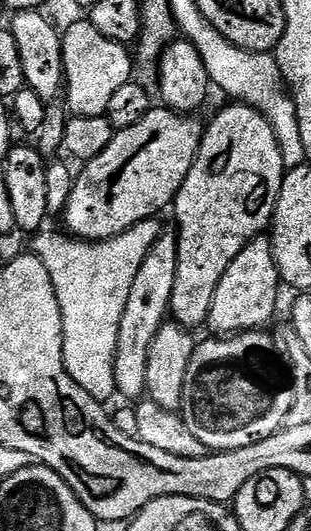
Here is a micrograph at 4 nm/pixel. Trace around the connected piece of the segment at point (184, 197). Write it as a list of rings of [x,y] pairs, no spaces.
[[[227,103],[227,106],[206,126],[199,154],[191,164],[189,175],[175,196],[173,210],[179,235],[177,247],[177,279],[173,283],[173,299],[170,316],[188,331],[198,325],[207,325],[207,316],[213,307],[213,295],[217,295],[217,283],[221,275],[229,271],[229,263],[241,255],[249,242],[268,232],[275,215],[277,199],[283,182],[281,147],[273,127],[263,115],[248,105]]]

